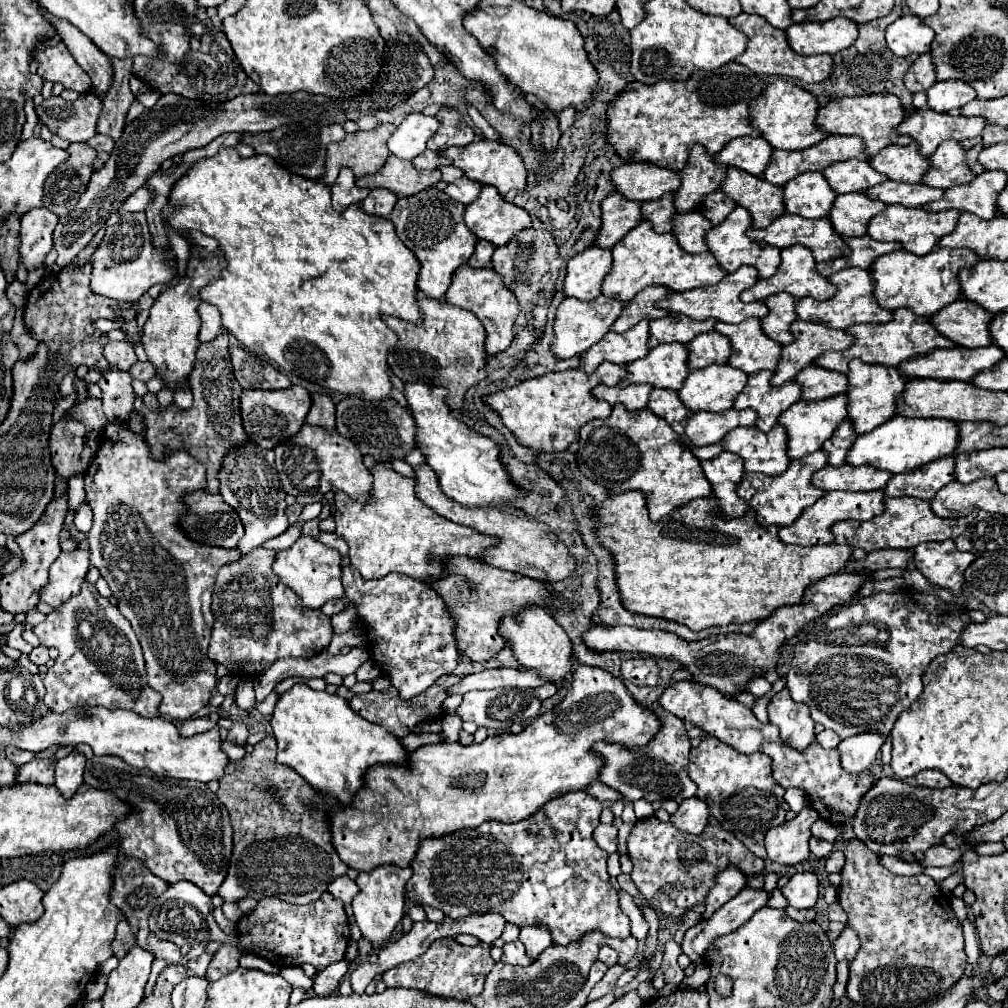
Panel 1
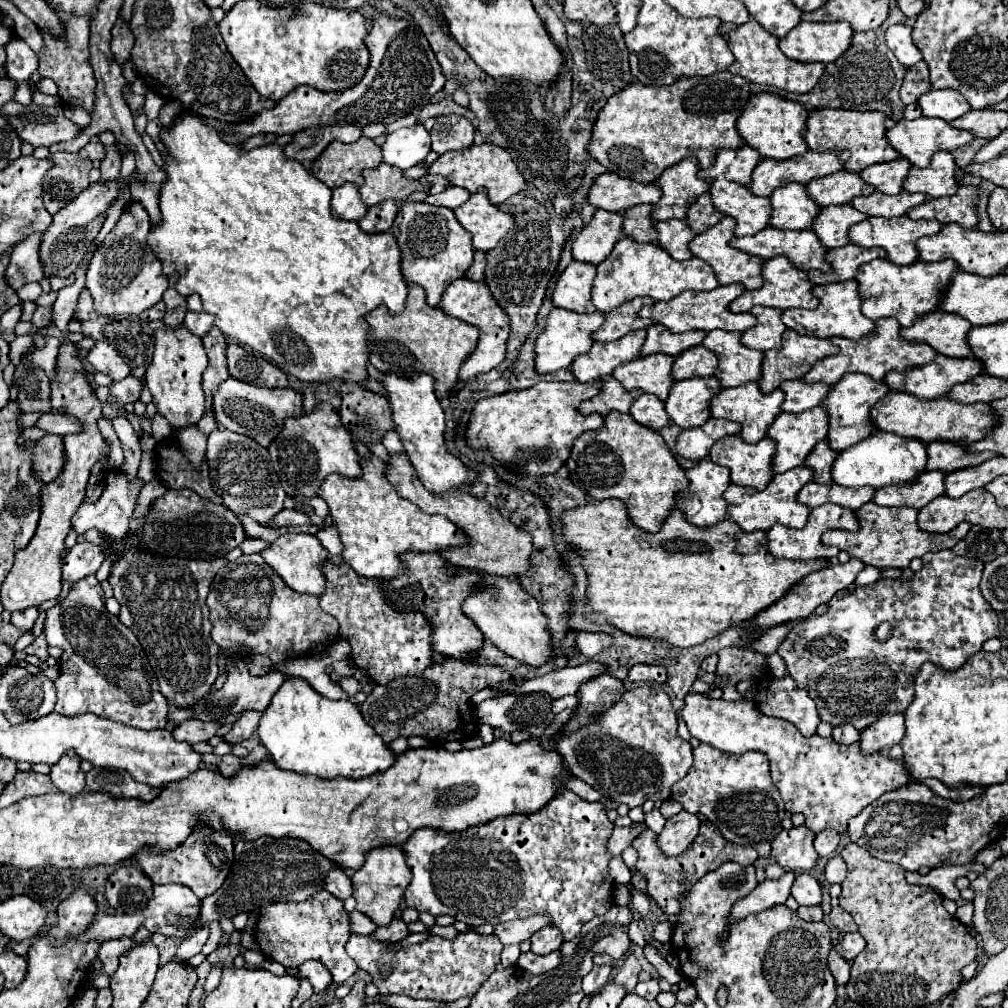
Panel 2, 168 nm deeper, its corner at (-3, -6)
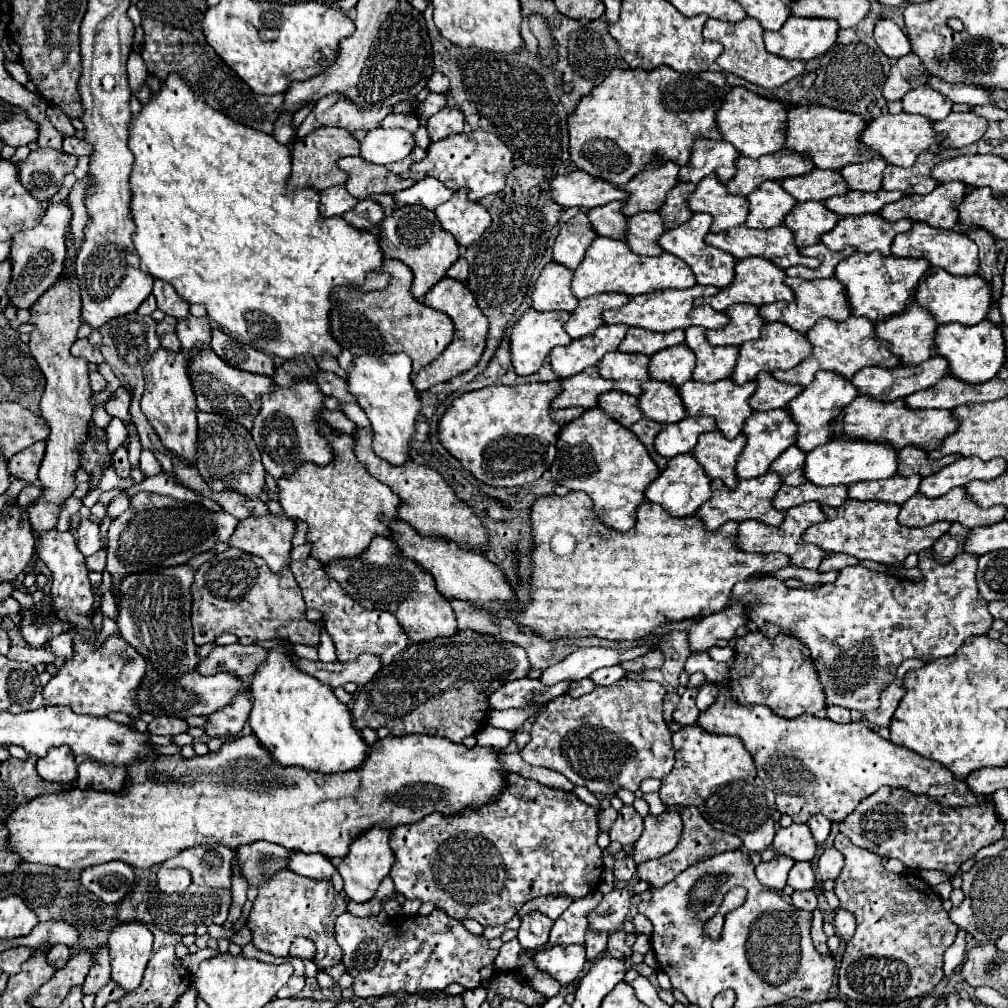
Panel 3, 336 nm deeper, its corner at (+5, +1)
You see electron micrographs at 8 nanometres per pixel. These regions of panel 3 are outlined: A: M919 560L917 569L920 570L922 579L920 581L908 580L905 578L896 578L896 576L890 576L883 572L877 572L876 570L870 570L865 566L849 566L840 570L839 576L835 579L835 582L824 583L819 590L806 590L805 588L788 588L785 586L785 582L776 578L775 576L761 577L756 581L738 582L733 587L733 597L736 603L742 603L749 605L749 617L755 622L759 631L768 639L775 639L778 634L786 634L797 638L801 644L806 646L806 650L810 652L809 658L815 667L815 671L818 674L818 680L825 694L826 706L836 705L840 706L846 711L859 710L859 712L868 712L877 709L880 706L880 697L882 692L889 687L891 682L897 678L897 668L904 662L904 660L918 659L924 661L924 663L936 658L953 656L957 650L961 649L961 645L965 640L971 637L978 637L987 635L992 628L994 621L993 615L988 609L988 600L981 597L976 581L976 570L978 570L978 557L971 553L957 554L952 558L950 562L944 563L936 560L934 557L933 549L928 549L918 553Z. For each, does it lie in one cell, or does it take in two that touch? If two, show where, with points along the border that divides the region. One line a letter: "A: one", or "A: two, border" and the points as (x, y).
A: one

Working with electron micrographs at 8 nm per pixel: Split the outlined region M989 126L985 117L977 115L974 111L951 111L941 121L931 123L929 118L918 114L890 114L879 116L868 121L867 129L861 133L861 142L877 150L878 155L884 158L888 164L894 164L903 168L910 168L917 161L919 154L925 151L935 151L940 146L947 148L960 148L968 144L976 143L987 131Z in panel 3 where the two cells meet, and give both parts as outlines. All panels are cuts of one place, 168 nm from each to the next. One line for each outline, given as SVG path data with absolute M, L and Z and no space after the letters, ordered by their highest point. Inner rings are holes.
M951 111L941 121L933 122L933 129L938 134L945 134L941 146L947 148L960 148L976 143L987 131L989 126L985 117L977 115L974 111Z
M901 112L896 115L885 113L885 115L868 121L867 129L861 133L860 139L862 144L877 150L878 155L884 158L888 164L910 168L917 161L921 152L937 150L945 136L945 134L936 133L929 118Z

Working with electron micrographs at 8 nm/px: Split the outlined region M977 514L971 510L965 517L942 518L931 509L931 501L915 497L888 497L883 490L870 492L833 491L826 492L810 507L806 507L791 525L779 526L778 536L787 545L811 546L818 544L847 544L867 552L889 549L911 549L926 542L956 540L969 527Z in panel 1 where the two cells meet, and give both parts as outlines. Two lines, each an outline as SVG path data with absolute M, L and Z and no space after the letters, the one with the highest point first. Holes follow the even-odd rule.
M883 490L870 492L833 491L826 492L810 507L806 507L800 516L791 525L779 526L778 536L787 545L811 546L818 544L832 544L835 542L832 526L839 521L869 521L877 515L882 515L885 508Z
M886 497L882 515L877 515L869 521L839 521L832 526L833 538L836 544L851 545L852 548L864 549L867 552L889 549L911 549L926 542L946 542L956 540L969 527L977 514L977 509L971 510L965 517L942 518L935 515L931 509L931 501L915 497Z

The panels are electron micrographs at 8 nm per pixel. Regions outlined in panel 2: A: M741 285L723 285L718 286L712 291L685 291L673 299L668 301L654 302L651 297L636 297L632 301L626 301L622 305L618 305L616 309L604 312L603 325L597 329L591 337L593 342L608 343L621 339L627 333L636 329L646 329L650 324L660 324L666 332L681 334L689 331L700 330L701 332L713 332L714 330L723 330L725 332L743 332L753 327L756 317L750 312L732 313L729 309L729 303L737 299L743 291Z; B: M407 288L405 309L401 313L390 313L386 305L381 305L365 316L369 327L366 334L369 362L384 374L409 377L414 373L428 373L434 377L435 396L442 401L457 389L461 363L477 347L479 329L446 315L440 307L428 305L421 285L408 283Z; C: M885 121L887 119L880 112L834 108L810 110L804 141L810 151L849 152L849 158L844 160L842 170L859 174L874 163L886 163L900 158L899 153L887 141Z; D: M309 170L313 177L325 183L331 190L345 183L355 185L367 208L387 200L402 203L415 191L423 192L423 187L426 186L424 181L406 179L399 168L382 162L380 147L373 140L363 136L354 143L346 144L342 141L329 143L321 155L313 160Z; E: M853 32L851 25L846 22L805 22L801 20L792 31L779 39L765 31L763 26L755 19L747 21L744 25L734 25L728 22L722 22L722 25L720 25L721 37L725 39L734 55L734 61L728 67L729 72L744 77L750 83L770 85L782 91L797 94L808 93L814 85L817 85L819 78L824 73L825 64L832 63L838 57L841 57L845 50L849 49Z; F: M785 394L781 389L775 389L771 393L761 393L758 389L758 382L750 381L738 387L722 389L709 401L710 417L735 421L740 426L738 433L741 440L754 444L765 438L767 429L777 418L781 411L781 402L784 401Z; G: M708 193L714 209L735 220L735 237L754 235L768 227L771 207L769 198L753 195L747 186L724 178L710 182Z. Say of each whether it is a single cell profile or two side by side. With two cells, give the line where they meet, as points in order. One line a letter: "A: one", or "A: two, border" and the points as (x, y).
A: two, border (654, 304), (644, 305), (637, 313), (642, 317), (646, 317), (651, 322)
B: one
C: one
D: two, border (382, 162), (374, 167), (365, 168), (361, 172), (363, 180), (358, 188)
E: two, border (779, 39), (777, 43), (778, 48), (790, 58), (805, 62), (818, 61), (824, 64)
F: one
G: one

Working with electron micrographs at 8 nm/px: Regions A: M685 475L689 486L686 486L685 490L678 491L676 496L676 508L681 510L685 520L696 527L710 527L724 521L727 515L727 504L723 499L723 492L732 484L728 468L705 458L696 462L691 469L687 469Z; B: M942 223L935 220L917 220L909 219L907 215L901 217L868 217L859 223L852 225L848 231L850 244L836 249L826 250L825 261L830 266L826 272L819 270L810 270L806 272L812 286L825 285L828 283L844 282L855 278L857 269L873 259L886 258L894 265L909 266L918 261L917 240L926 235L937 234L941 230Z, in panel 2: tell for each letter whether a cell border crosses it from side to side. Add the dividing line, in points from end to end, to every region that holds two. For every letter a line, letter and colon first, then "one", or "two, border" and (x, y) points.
A: one
B: two, border (850, 244), (867, 248), (870, 246), (879, 247), (884, 251), (886, 257)

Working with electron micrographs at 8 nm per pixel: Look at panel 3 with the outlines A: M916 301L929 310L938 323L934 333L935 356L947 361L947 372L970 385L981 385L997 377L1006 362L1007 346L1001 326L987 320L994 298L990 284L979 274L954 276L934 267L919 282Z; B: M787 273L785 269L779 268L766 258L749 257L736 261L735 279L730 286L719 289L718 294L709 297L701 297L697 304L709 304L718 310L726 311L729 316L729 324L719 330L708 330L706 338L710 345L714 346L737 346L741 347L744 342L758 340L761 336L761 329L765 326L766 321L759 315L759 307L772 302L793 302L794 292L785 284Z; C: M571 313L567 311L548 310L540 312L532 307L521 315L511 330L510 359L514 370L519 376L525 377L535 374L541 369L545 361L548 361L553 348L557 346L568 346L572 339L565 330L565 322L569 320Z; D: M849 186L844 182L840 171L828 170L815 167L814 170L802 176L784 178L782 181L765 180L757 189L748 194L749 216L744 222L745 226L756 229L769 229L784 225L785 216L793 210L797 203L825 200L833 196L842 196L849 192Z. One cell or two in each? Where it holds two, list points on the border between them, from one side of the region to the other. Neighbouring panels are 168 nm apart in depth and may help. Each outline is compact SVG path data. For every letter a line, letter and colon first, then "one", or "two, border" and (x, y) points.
A: two, border (986, 319), (972, 325), (958, 322), (940, 323), (938, 325)
B: two, border (758, 307), (750, 303), (737, 302), (725, 310)
C: one
D: two, border (781, 181), (780, 185), (797, 202)

